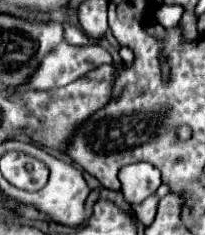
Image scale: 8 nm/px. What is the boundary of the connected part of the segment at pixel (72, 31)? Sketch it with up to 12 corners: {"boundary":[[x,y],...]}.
{"boundary":[[71,22],[63,24],[65,40],[77,46],[89,44],[89,38]]}

